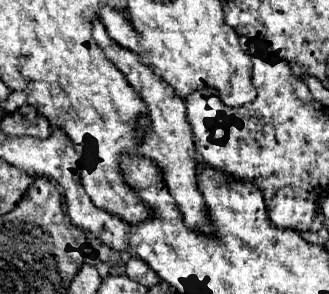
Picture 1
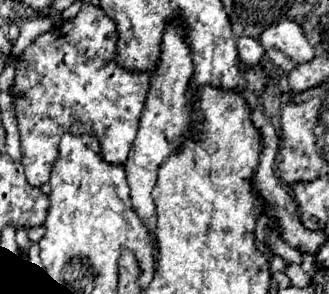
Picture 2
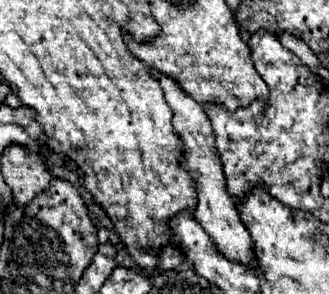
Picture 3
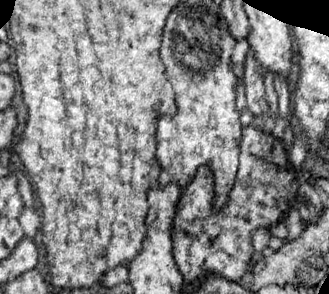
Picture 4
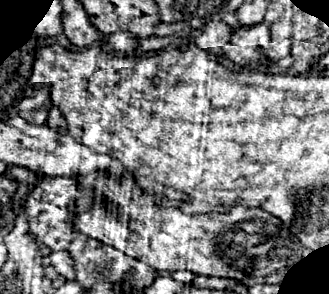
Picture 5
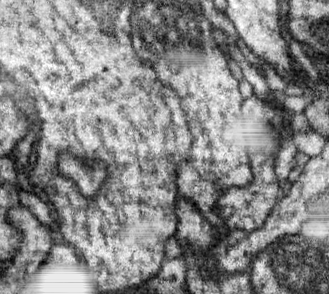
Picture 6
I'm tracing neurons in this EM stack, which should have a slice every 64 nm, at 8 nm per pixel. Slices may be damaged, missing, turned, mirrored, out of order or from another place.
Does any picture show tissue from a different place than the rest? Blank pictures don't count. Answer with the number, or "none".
none

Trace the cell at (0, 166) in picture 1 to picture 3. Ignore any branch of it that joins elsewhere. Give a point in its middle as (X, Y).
(26, 180)

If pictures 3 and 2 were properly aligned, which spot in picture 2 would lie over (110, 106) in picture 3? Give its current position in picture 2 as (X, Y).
(203, 205)

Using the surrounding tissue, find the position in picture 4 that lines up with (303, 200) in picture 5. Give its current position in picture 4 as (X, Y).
(137, 16)

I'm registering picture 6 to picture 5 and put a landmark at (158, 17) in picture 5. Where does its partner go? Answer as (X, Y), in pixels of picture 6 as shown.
(12, 203)

